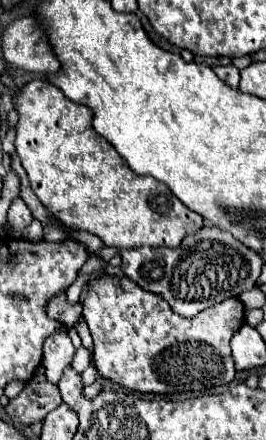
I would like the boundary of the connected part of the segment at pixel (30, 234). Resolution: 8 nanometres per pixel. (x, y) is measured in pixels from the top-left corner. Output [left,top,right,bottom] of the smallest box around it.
[23,219,42,242]

